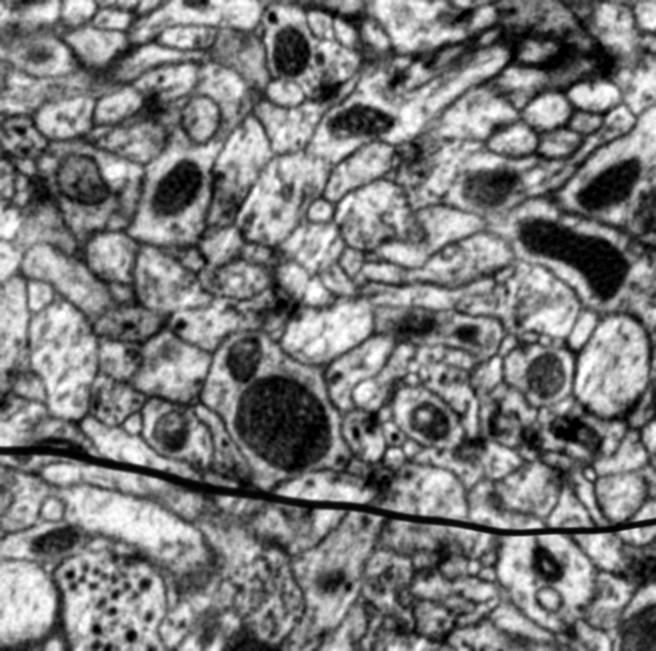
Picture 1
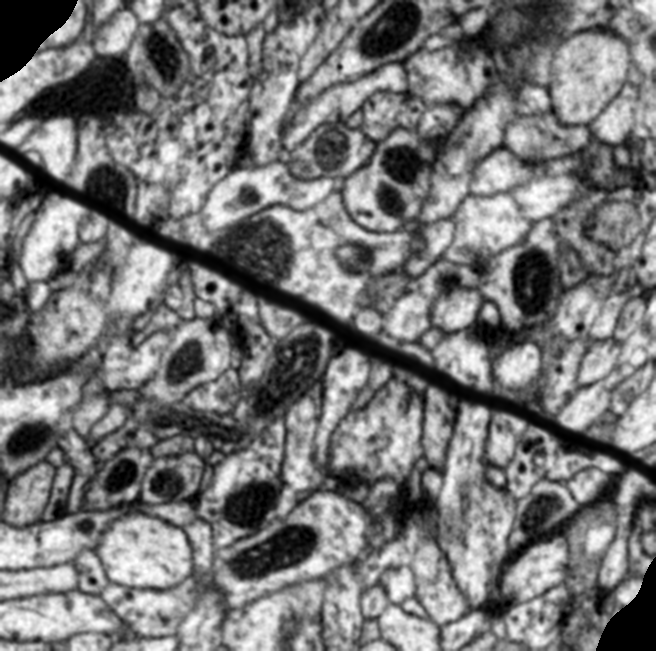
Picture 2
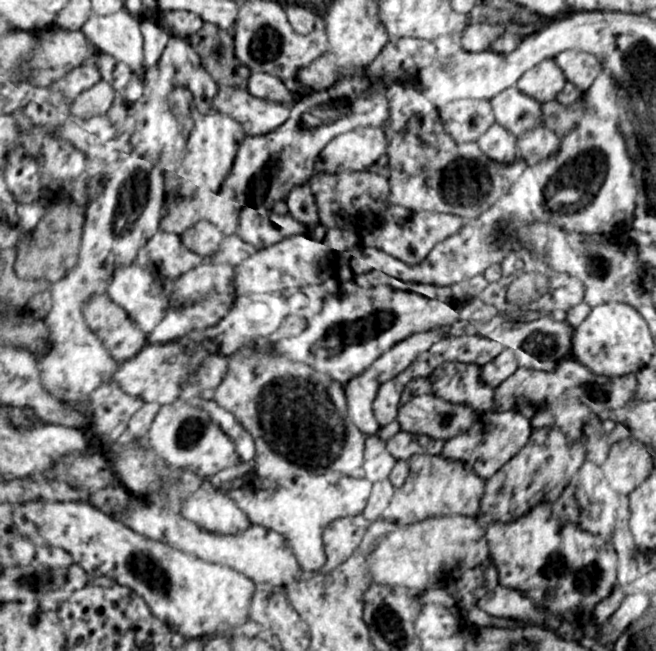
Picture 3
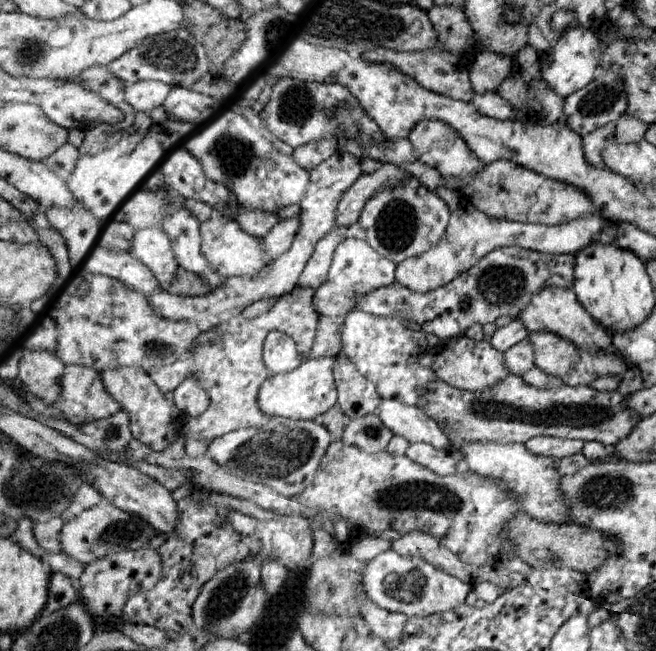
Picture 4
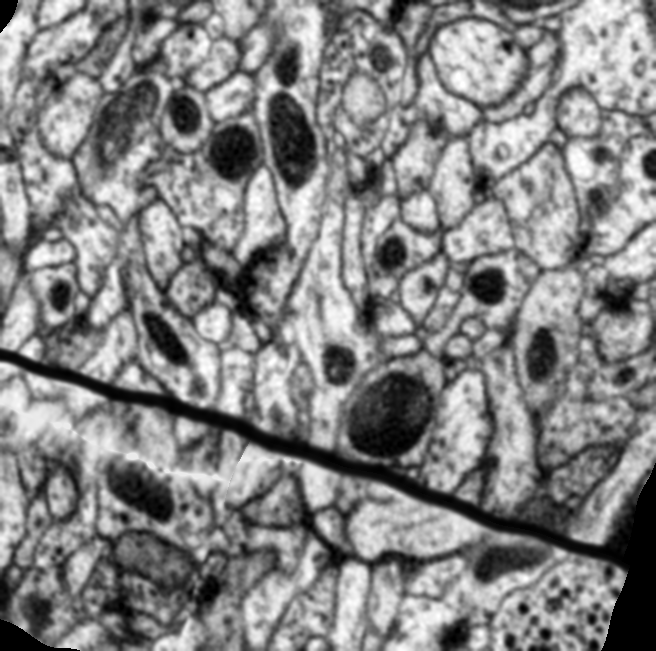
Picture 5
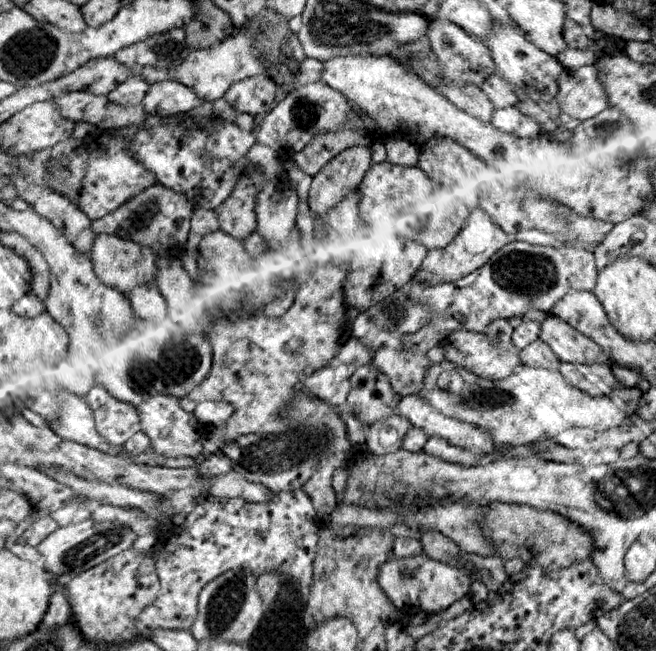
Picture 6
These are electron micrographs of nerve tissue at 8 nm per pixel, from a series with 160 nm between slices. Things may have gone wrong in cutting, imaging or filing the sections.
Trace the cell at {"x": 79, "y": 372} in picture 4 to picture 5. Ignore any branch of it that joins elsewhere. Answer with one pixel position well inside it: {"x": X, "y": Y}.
{"x": 329, "y": 522}

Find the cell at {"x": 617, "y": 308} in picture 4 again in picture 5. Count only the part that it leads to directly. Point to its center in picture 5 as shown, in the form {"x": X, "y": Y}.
{"x": 478, "y": 59}

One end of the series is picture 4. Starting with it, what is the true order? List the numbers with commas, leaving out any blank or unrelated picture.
4, 6, 2, 1, 3, 5

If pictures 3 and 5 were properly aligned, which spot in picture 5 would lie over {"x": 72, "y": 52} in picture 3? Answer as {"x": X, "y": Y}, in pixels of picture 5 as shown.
{"x": 5, "y": 489}

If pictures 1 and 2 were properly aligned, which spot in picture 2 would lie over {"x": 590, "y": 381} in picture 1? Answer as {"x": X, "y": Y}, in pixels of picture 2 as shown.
{"x": 135, "y": 514}

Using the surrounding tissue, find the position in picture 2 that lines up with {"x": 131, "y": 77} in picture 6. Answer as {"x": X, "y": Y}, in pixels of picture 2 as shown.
{"x": 632, "y": 346}

